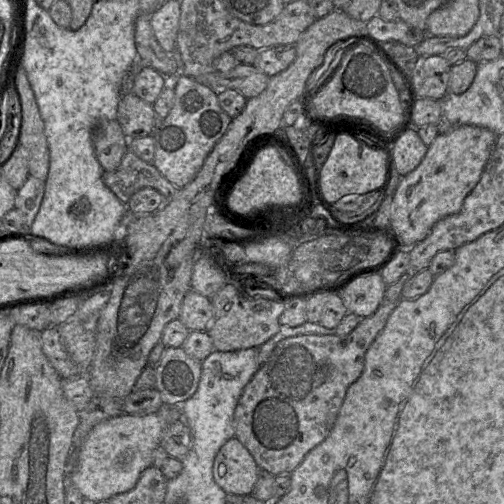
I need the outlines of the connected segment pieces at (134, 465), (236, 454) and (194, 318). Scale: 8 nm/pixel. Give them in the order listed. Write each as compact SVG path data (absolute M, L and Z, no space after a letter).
M163 405L155 413L121 413L94 426L77 452L77 467L73 474L73 483L82 497L97 503L132 490L141 473L152 466L152 454L160 446L165 428L181 418L180 406Z
M235 437L217 453L214 481L228 494L251 495L258 477L258 465L248 449Z
M191 289L184 296L178 319L189 331L208 329L213 318L213 306L207 297Z

